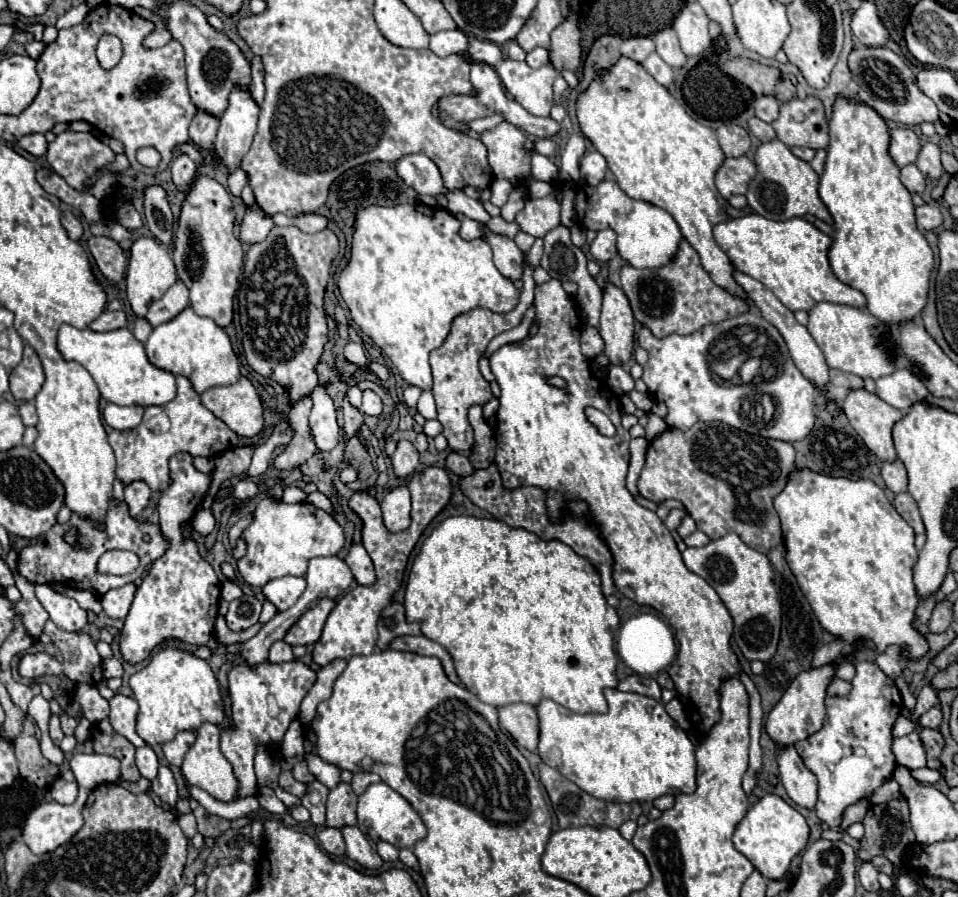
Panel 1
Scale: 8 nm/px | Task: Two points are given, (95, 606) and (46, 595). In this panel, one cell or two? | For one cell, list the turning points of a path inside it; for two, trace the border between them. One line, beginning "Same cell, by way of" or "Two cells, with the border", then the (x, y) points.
Two cells, with the border (64, 593), (64, 595), (69, 596), (69, 598), (75, 599), (76, 603), (79, 603), (79, 606), (81, 608), (84, 608), (86, 611), (88, 611)

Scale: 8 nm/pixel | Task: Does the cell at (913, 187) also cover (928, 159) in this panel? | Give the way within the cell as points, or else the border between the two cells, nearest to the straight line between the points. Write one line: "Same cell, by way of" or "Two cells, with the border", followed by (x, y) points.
Two cells, with the border (915, 163), (917, 165), (917, 168), (919, 168), (919, 170), (926, 176), (926, 179), (928, 179), (929, 183)

